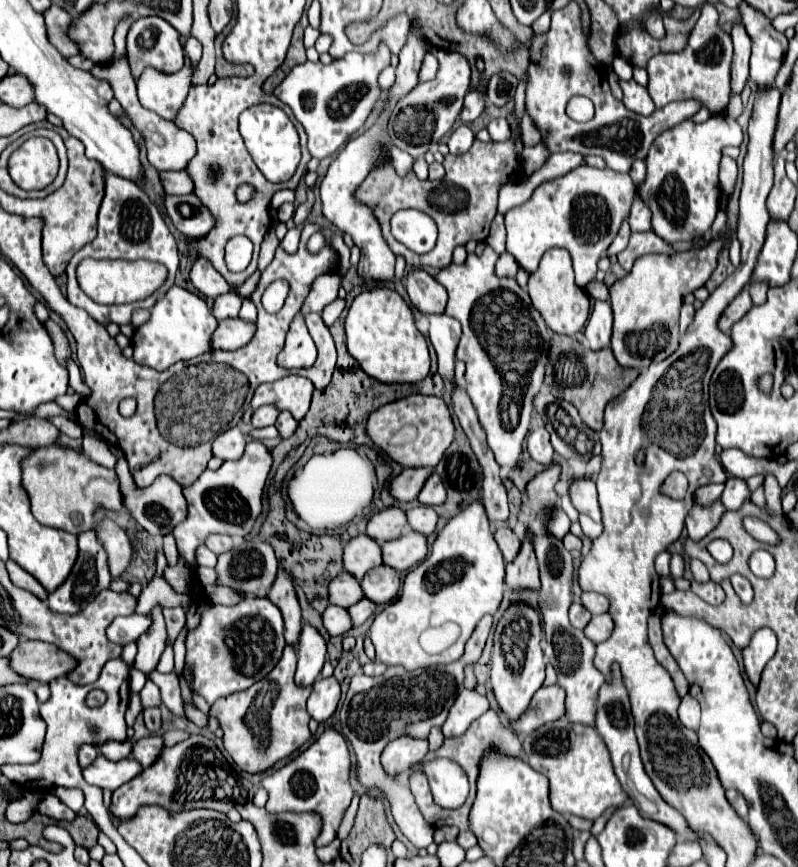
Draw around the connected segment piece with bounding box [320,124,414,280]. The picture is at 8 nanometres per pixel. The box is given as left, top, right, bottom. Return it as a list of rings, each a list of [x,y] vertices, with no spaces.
[[[374,124],[370,130],[366,130],[364,134],[360,134],[358,138],[352,138],[346,148],[338,154],[338,158],[330,164],[324,180],[320,182],[320,198],[322,198],[322,208],[324,208],[324,216],[344,234],[350,234],[354,244],[362,250],[362,258],[358,264],[358,272],[364,278],[372,278],[372,280],[392,280],[394,276],[394,252],[390,250],[390,246],[386,244],[382,230],[380,230],[380,222],[378,218],[372,214],[372,208],[364,206],[360,200],[356,200],[356,190],[360,186],[360,182],[364,182],[364,178],[378,166],[382,164],[390,164],[396,174],[404,176],[412,170],[414,160],[404,154],[402,150],[398,150],[386,130],[380,124]]]

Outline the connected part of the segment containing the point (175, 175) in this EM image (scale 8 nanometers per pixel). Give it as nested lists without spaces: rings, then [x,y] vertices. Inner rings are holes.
[[[186,170],[182,172],[162,172],[162,184],[166,194],[192,194],[194,192],[194,182],[192,178],[186,174]]]

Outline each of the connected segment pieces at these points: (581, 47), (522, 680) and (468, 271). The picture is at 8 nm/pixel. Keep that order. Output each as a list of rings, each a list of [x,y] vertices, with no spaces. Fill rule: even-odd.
[[[574,2],[566,4],[562,10],[554,10],[550,30],[532,38],[526,110],[540,128],[542,138],[548,142],[552,152],[578,152],[584,156],[598,154],[606,160],[608,168],[616,172],[628,172],[634,160],[644,160],[648,156],[650,144],[658,134],[686,118],[692,118],[700,108],[702,104],[696,100],[682,100],[658,108],[648,118],[630,112],[620,100],[612,96],[602,66],[586,48],[586,34],[580,26],[580,8]],[[572,96],[586,96],[594,102],[594,120],[580,124],[566,116],[566,104]]]
[[[512,604],[496,626],[490,684],[492,684],[500,710],[512,722],[516,718],[522,718],[524,710],[528,710],[530,706],[532,696],[544,682],[544,658],[542,658],[540,640],[542,640],[540,614],[528,608],[526,604]]]
[[[486,246],[482,256],[472,252],[464,264],[442,268],[436,274],[436,280],[448,290],[446,314],[462,324],[456,358],[466,364],[466,392],[488,434],[488,446],[494,452],[496,462],[512,468],[522,454],[522,440],[534,410],[532,396],[536,396],[544,384],[552,336],[540,314],[534,310],[528,292],[518,286],[516,278],[496,276],[494,266],[498,258],[500,256]]]

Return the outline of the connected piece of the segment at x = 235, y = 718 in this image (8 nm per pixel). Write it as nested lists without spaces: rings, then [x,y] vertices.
[[[286,646],[278,666],[260,682],[250,686],[248,690],[230,694],[214,702],[210,714],[220,720],[220,728],[224,730],[224,748],[232,756],[238,768],[244,772],[264,772],[274,766],[278,760],[290,756],[298,750],[308,738],[308,712],[306,700],[312,692],[310,688],[296,686],[294,682],[296,670],[296,648]]]

